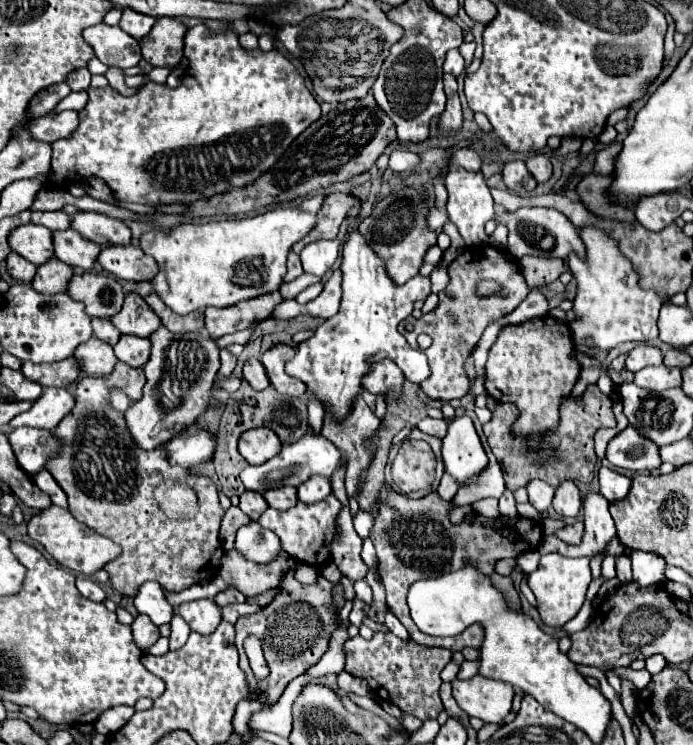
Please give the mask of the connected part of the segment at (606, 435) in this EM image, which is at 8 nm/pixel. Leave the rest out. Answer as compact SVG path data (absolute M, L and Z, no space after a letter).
M599 429L595 433L595 451L597 451L597 457L599 459L605 459L605 449L607 449L607 443L611 441L611 437L615 437L619 431L617 429Z

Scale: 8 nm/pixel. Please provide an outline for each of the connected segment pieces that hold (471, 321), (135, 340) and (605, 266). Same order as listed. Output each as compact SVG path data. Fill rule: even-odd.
M491 245L467 247L449 265L447 273L449 273L449 283L443 291L439 291L437 307L431 313L417 319L415 323L407 323L405 319L399 325L401 335L407 339L407 343L413 349L417 349L415 339L419 333L427 333L429 337L433 337L433 345L423 351L429 359L431 377L427 381L421 381L419 387L429 399L437 399L437 401L453 401L453 399L461 399L467 395L467 389L469 389L469 377L465 373L467 357L473 353L487 325L509 315L529 293L529 287L521 271L517 269L517 263L511 259L507 261L507 251L491 247ZM485 279L499 283L501 291L487 295L487 297L479 297L477 285Z
M121 335L119 343L113 347L119 361L131 365L131 367L143 367L149 359L151 343L137 335Z
M595 227L581 229L581 239L587 247L587 259L569 255L569 267L577 279L577 295L573 299L575 321L569 323L575 343L589 341L601 351L609 351L625 341L655 341L661 297L655 291L645 291L637 285L637 273L631 263L619 253L617 243Z

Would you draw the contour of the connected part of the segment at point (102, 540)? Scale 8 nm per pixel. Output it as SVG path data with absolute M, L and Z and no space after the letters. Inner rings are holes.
M55 505L45 509L43 513L33 515L27 523L27 531L29 531L29 537L39 541L61 567L67 567L67 569L71 569L75 573L83 573L83 575L93 575L105 563L109 563L111 559L115 559L121 553L121 547L117 547L111 539L95 533L87 525L79 523L67 509L61 509Z

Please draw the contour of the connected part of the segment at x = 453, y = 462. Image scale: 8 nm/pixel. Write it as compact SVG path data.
M467 415L457 417L449 425L447 435L443 437L441 455L445 463L445 473L455 477L459 487L465 487L467 479L483 473L483 469L489 465L481 439Z

